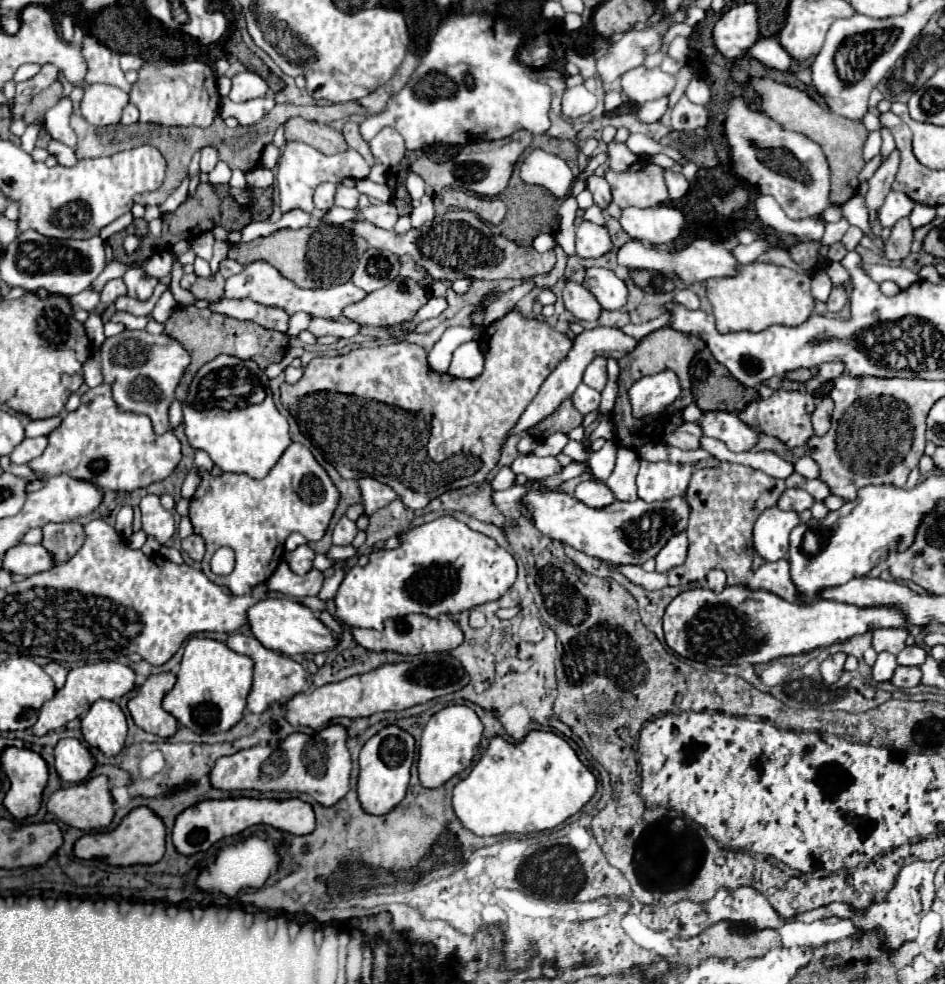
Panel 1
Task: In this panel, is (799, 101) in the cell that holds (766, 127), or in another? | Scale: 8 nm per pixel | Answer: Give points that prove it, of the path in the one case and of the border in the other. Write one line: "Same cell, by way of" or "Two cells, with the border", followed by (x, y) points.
Two cells, with the border (759, 108), (766, 116), (778, 122), (782, 128), (805, 134), (808, 138), (822, 146), (829, 164), (831, 178)

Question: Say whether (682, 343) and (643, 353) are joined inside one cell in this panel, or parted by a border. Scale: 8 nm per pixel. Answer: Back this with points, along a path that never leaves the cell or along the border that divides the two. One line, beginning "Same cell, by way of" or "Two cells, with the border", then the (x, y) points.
Same cell, by way of (661, 342)

